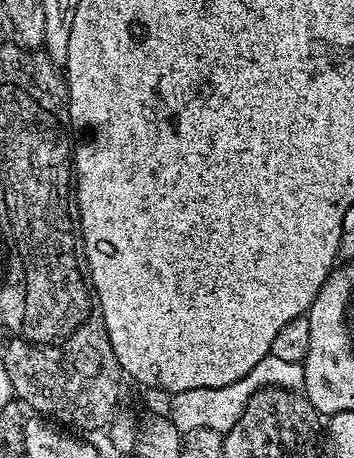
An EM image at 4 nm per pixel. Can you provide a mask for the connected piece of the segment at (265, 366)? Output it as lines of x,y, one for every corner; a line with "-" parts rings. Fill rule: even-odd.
266,355
245,377
233,381
233,385
221,385
217,389
185,389
184,391
174,392
170,396
171,412
169,418
171,424
179,432
189,429
213,429
226,433
233,429
237,423
237,417
245,409
249,397
266,387
284,387
286,391
299,391
303,386
303,364
285,361
282,357

